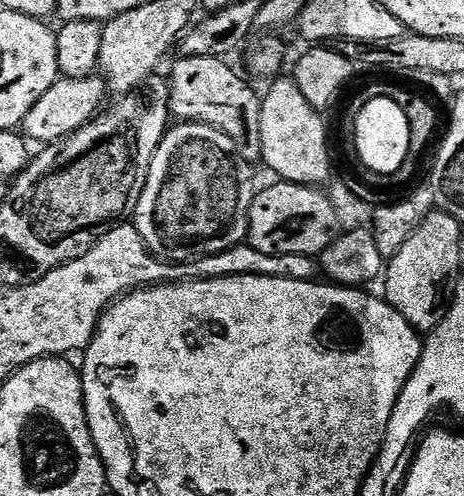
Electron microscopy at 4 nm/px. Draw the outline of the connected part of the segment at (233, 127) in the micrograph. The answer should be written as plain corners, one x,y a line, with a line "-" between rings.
186,56
173,64
173,69
167,73
169,81
169,115
177,122
204,122
218,133
226,132
231,139
237,140
241,147
239,156
246,165
258,163
261,160
261,100
256,96
220,56

